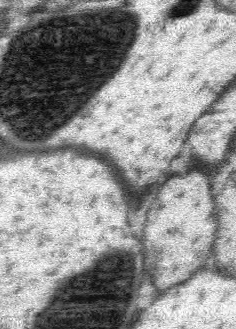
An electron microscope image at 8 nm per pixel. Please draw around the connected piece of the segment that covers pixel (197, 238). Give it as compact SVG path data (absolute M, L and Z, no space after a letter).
M198 166L184 176L170 174L155 187L157 196L150 205L143 228L142 244L146 252L146 270L152 272L158 290L182 284L206 264L210 256L218 217L212 196L211 171Z

